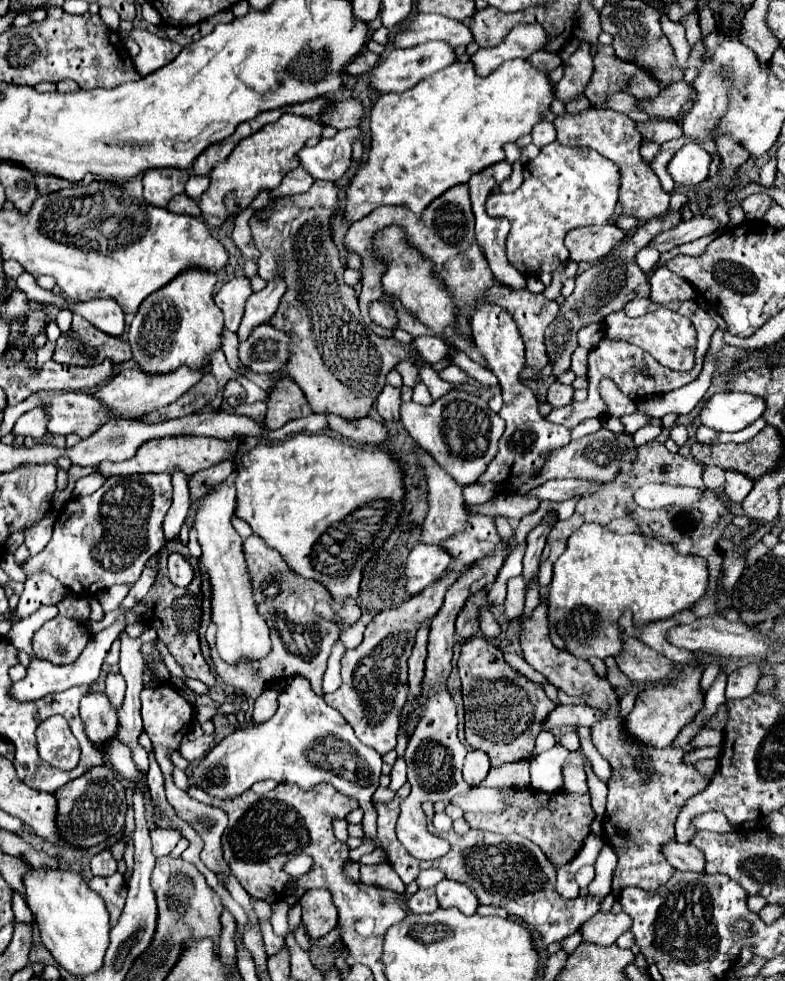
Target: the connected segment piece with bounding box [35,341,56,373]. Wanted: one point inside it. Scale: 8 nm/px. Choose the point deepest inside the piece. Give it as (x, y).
(45, 353)

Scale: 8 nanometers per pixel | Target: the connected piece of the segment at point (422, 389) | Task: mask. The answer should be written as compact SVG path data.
M421 380L413 386L413 400L419 402L419 404L431 404L431 394Z

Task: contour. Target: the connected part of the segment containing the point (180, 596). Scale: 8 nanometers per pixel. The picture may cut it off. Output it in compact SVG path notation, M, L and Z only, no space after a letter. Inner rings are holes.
M169 548L163 549L157 558L157 576L155 582L151 586L151 590L147 592L147 596L141 600L145 604L145 612L141 616L143 626L155 628L157 638L161 638L169 652L175 656L175 660L179 662L179 666L183 668L183 672L189 678L197 678L201 682L205 682L207 686L215 686L215 676L209 670L203 654L201 654L201 646L199 646L199 628L201 628L201 616L203 616L203 592L201 592L201 570L195 570L195 578L189 586L179 588L173 586L169 576L167 576L167 556L171 554Z

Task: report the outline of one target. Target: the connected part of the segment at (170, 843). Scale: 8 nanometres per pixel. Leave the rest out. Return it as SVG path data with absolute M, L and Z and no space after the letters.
M163 828L151 830L151 842L153 842L153 854L155 854L155 858L171 854L179 840L181 840L181 836L179 836L177 830L163 830Z

